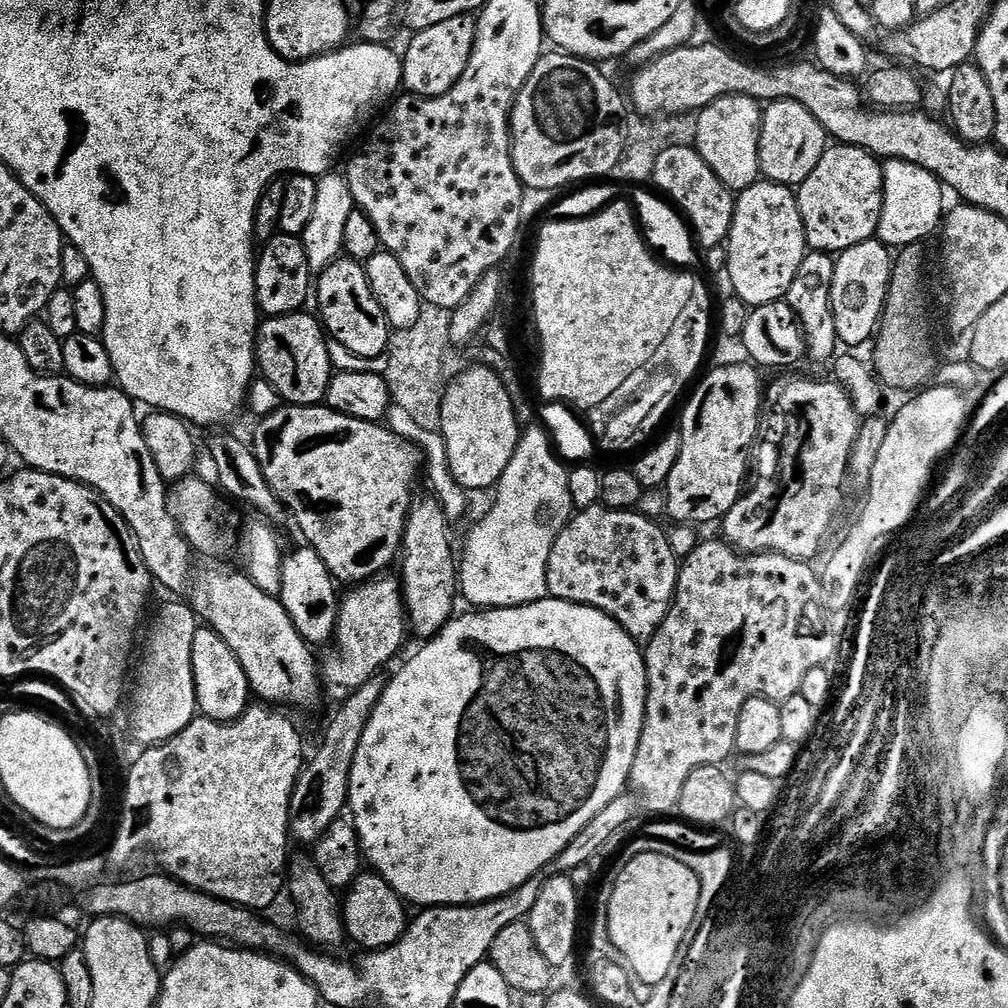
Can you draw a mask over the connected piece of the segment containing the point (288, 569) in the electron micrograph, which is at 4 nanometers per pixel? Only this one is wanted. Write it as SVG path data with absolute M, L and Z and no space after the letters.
M301 546L283 557L280 565L280 577L282 586L278 599L290 614L298 634L313 646L319 646L324 639L331 637L336 631L336 623L340 617L341 593L336 593L338 589L337 581L332 579L330 570L322 558L318 558L317 552L310 547Z

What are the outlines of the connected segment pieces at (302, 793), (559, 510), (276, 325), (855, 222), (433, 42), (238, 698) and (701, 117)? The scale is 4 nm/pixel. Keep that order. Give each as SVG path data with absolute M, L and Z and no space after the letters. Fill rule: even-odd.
M375 675L360 688L355 689L346 702L335 712L327 724L322 740L313 756L307 759L300 776L296 779L291 794L288 811L289 837L302 846L313 845L320 839L333 822L341 817L347 807L350 766L361 741L362 730L373 713L374 706L380 701L387 681L381 675ZM308 844L308 845L304 845Z
M540 428L523 429L514 458L502 474L494 489L496 501L492 509L473 526L464 540L464 553L458 556L458 592L469 600L476 610L489 608L517 608L533 604L548 596L546 566L550 562L550 550L554 538L565 528L574 515L570 490L568 489L569 469L565 461L554 451L553 437Z
M307 311L291 312L288 316L270 316L261 323L256 338L256 362L263 379L269 380L278 390L281 401L288 404L311 404L320 406L325 403L328 383L332 381L334 369L330 354L327 352L329 337L315 315L307 316Z
M849 144L829 146L825 148L818 166L810 170L810 178L798 186L796 201L802 214L804 237L811 251L839 254L850 250L850 246L858 246L858 242L866 242L876 236L884 201L884 170L881 161L865 148L855 148Z
M458 16L446 18L446 22L438 22L438 26L430 26L426 30L415 33L408 44L408 49L403 49L402 59L404 61L404 82L403 87L414 96L441 96L446 94L462 78L462 70L472 57L474 50L474 38L476 37L476 16Z
M207 626L197 627L194 634L194 650L192 651L194 666L194 686L196 687L196 706L201 717L217 720L225 724L237 720L250 707L250 689L246 670L242 670L242 662L234 658L234 650L222 642L216 631Z
M719 96L710 102L710 106L701 108L695 117L694 147L708 163L710 170L714 170L714 174L718 174L720 181L731 188L733 193L745 192L750 185L761 179L758 158L761 119L761 101L749 96Z

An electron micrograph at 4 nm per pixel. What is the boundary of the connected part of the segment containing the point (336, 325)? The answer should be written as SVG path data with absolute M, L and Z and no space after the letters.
M351 258L336 259L319 273L314 292L314 300L320 303L319 319L331 339L338 340L354 355L364 359L387 353L390 339L388 319L370 290L368 273L363 263Z

